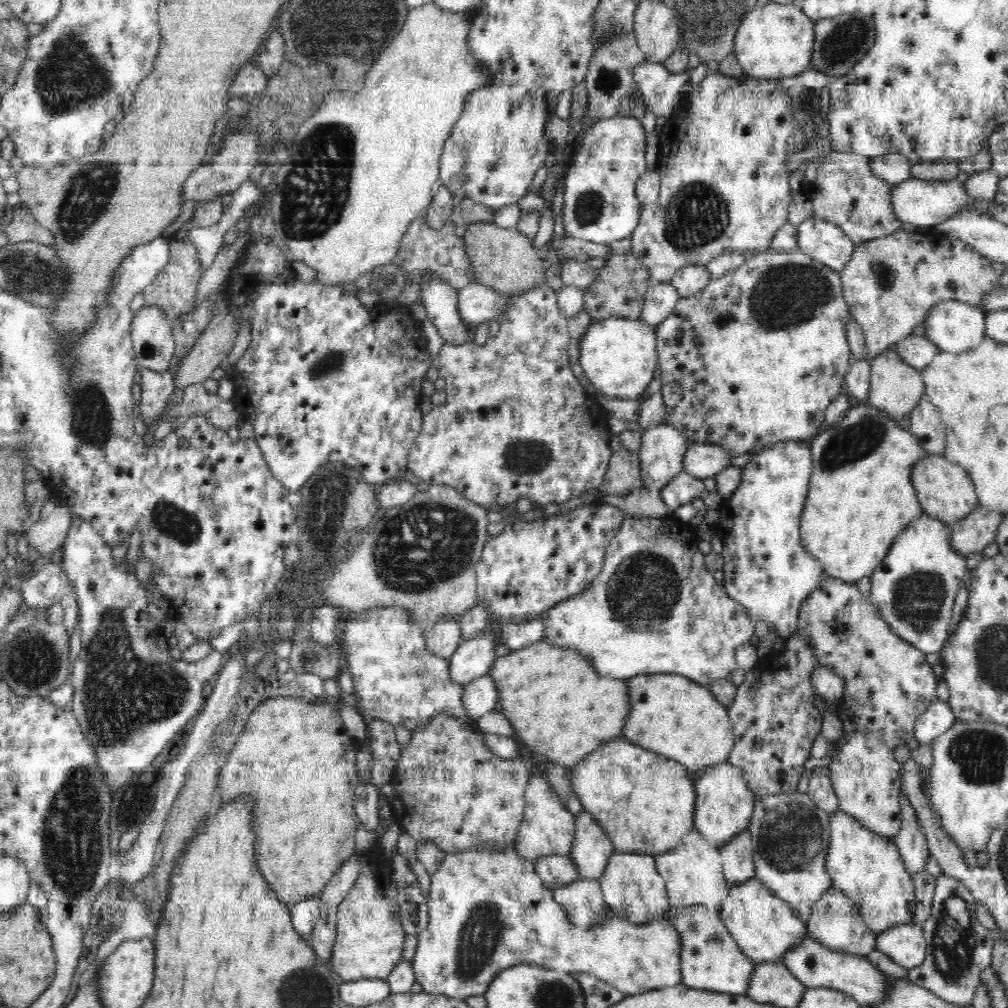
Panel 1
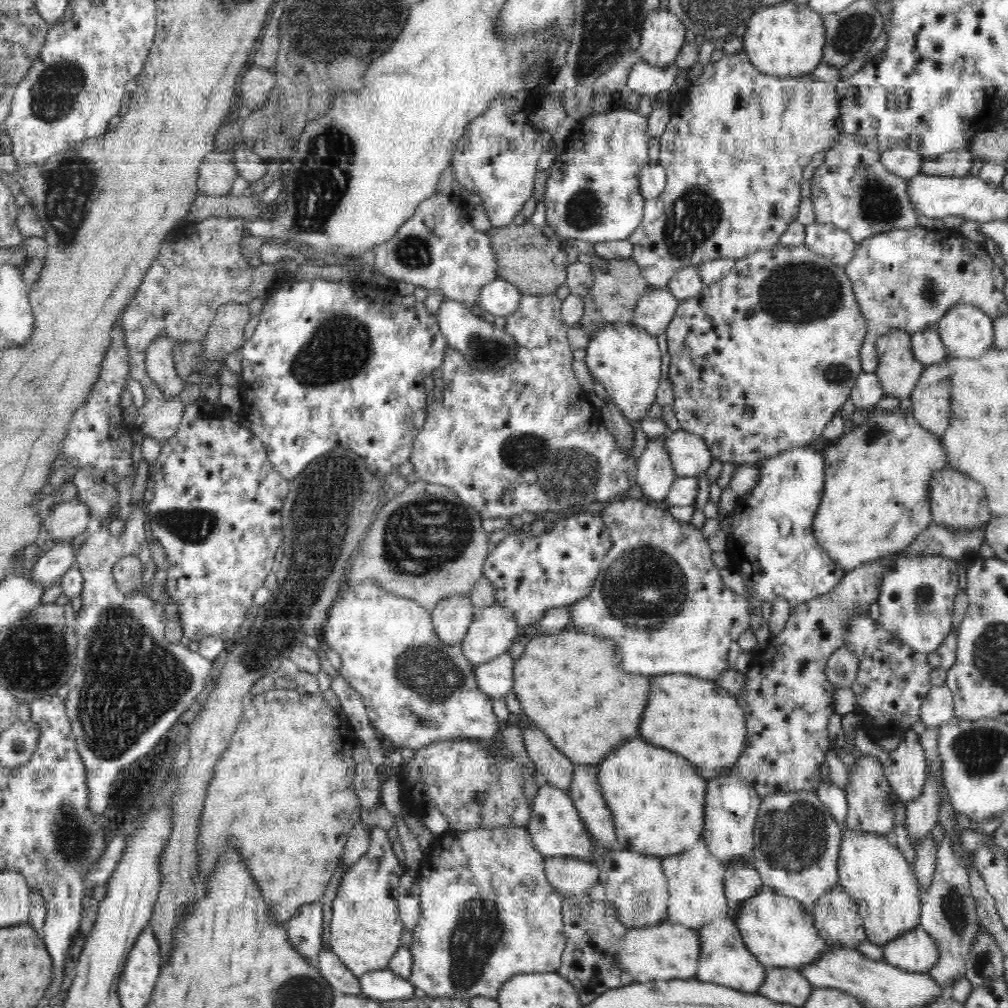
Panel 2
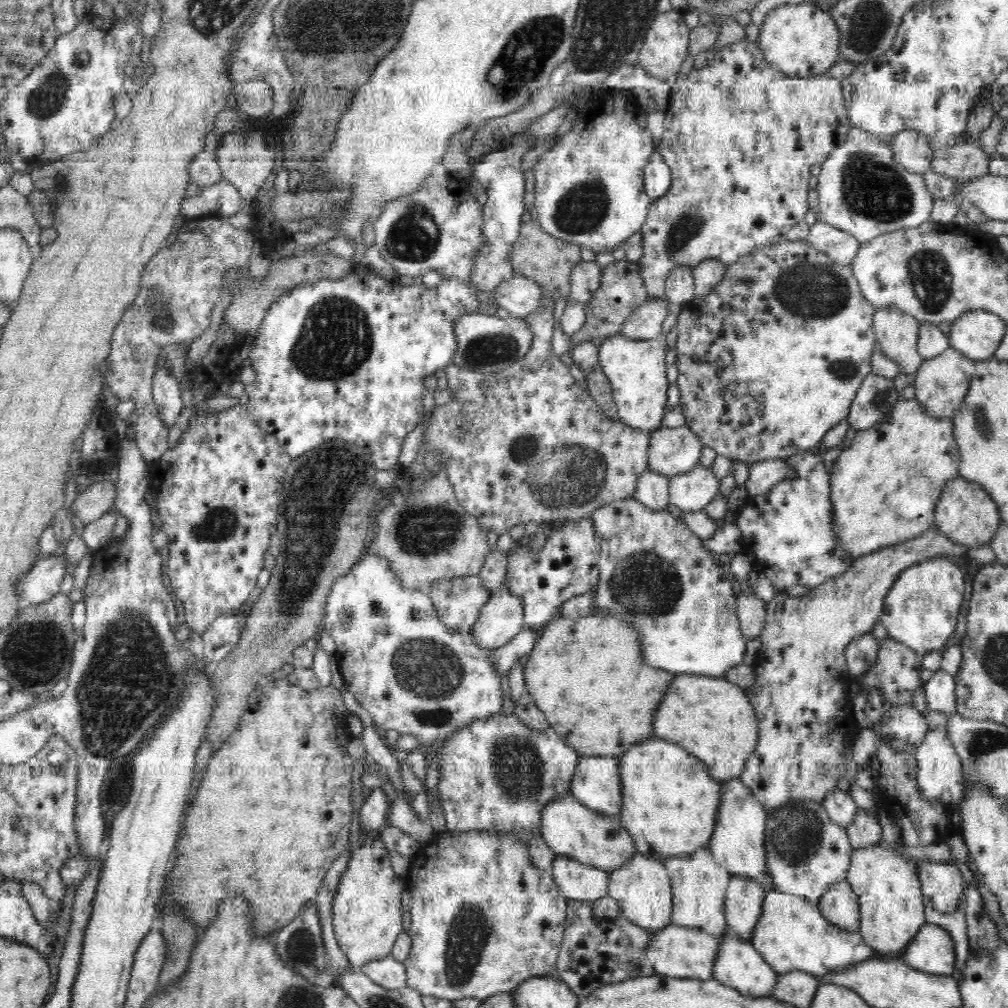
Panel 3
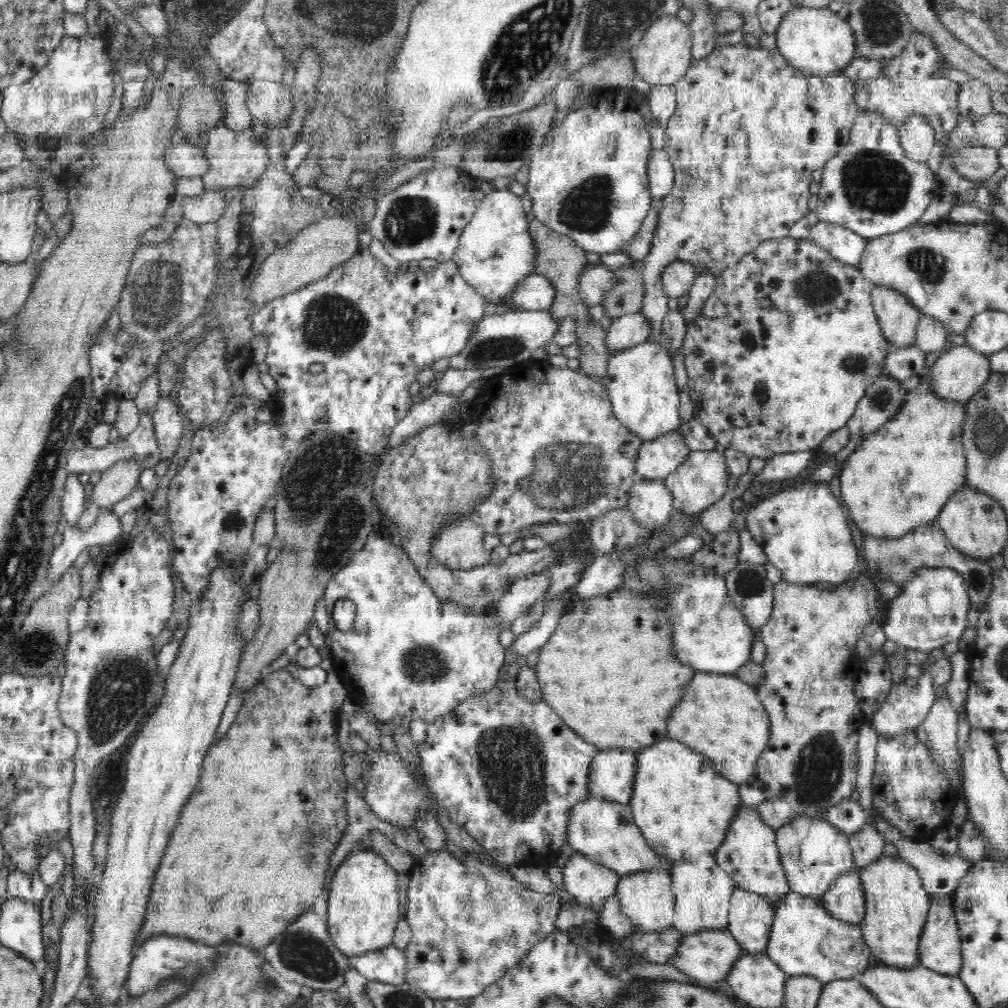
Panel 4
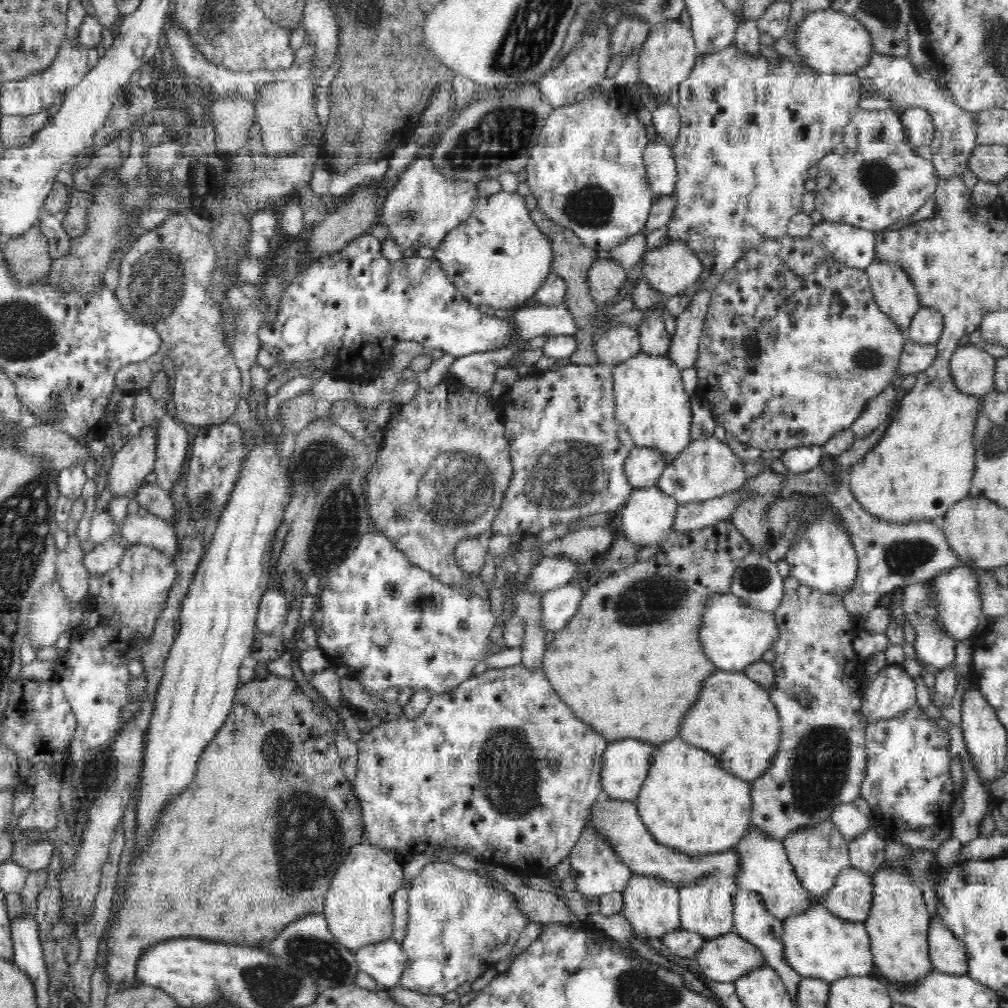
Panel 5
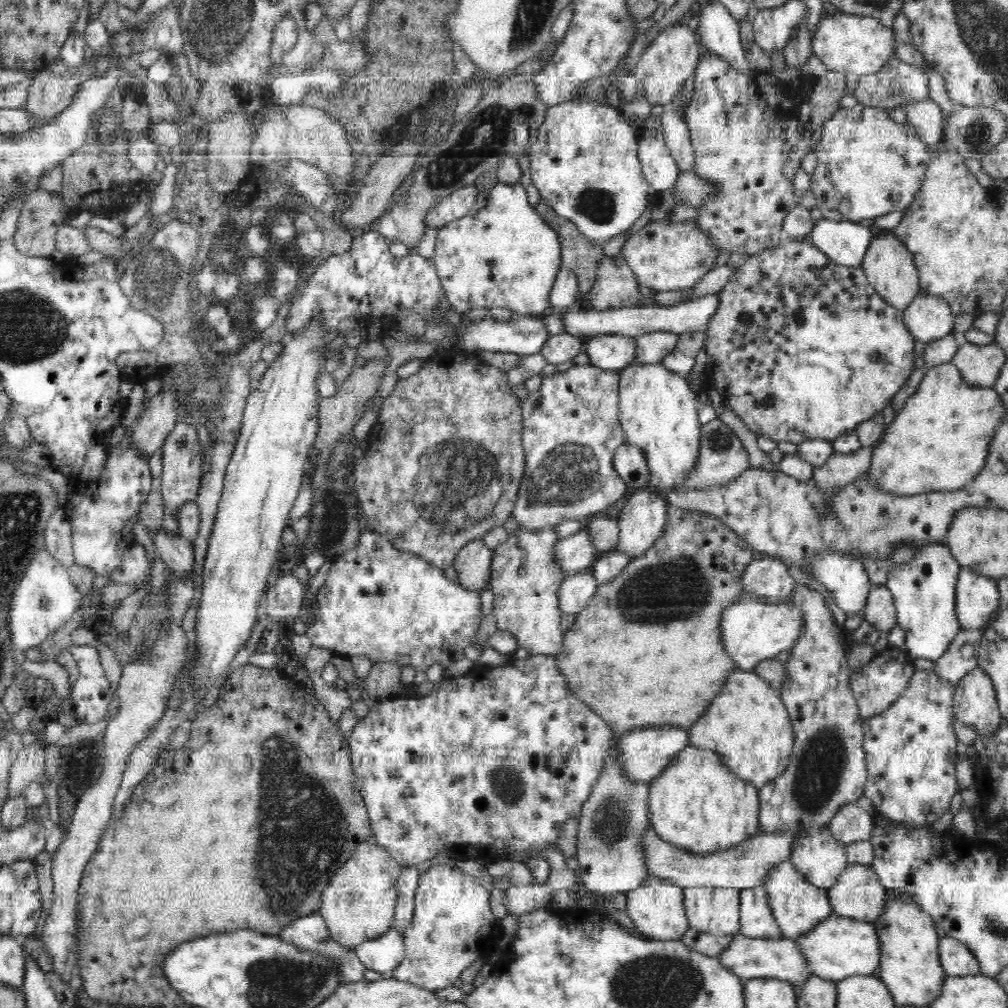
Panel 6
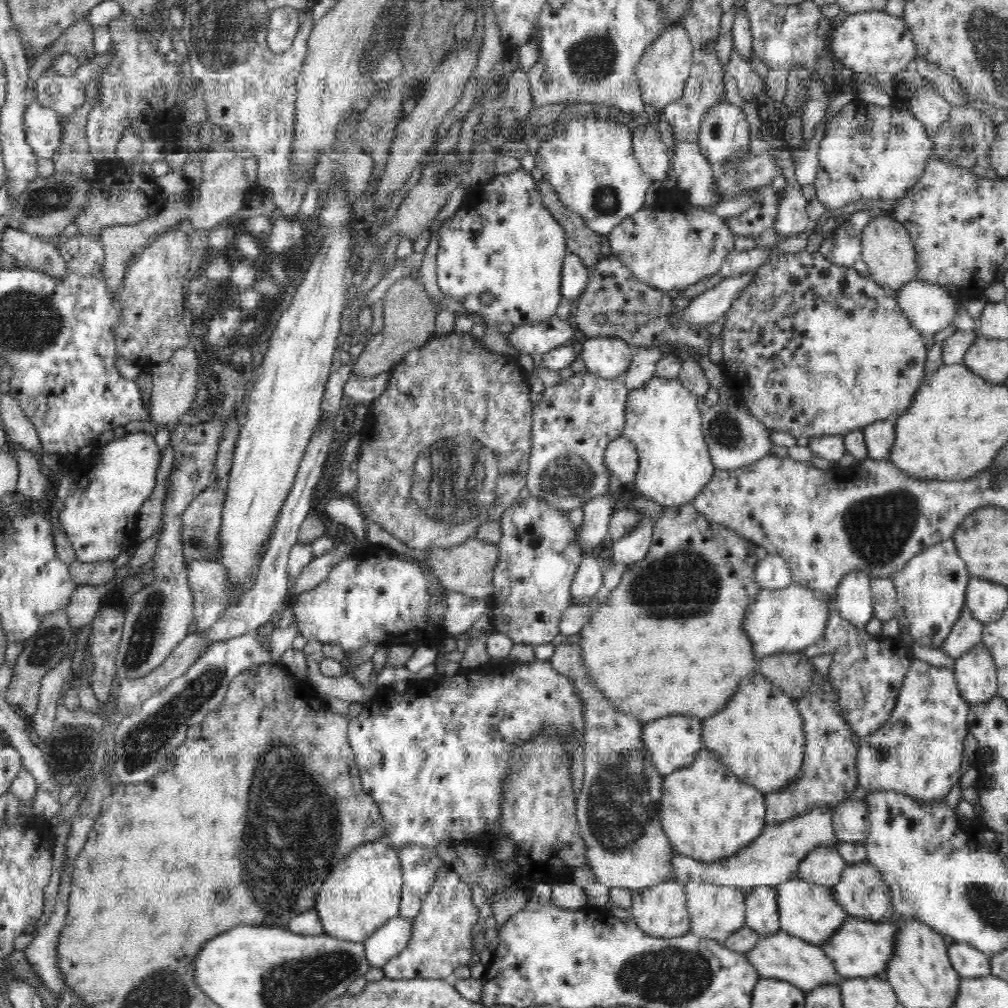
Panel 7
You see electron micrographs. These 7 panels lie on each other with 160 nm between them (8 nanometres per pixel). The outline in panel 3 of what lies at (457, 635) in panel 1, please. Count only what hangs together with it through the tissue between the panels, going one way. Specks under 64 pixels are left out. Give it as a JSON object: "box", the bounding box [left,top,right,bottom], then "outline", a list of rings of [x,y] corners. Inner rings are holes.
{"box":[428,575,491,632],"outline":[[[480,575],[454,576],[454,578],[438,578],[428,588],[428,594],[435,605],[435,610],[444,624],[452,631],[470,632],[476,619],[480,616],[481,608],[491,597],[490,589],[484,585]]]}

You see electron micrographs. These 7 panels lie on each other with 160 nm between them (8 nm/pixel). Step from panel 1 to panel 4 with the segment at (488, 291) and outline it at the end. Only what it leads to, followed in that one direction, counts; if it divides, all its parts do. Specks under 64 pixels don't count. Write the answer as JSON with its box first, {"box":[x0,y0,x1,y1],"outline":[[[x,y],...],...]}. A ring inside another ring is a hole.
{"box":[512,274,555,310],"outline":[[[534,274],[521,283],[512,295],[512,304],[522,310],[547,310],[555,295],[552,282],[541,275]]]}

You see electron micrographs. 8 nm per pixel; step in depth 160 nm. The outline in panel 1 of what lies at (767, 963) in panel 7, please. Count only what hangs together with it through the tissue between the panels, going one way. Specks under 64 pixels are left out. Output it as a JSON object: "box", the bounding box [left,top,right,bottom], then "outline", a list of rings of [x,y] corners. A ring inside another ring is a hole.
{"box":[412,843,681,1001],"outline":[[[514,843],[506,846],[504,850],[488,850],[486,852],[481,848],[470,848],[470,850],[462,850],[456,852],[456,854],[446,854],[438,870],[431,876],[431,885],[428,891],[430,894],[430,900],[427,902],[428,926],[424,932],[418,934],[418,944],[412,964],[415,979],[422,986],[424,993],[445,994],[446,997],[454,997],[465,1001],[469,996],[484,994],[498,974],[511,966],[519,964],[538,965],[547,969],[561,970],[573,977],[578,976],[578,972],[585,972],[595,976],[600,981],[612,983],[612,986],[615,986],[616,990],[620,990],[624,997],[644,994],[648,990],[664,990],[664,988],[678,986],[681,983],[680,935],[667,917],[636,924],[628,921],[628,919],[616,917],[616,913],[610,909],[610,906],[606,905],[605,915],[601,923],[596,923],[591,927],[576,927],[566,917],[564,907],[554,900],[552,889],[549,889],[538,876],[535,870],[535,860],[526,860],[518,855]]]}

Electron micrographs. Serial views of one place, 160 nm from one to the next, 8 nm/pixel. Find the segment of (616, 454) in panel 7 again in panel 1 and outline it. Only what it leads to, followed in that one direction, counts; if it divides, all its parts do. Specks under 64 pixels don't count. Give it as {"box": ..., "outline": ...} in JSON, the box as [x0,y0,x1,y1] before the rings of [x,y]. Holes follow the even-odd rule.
{"box":[684,442,733,479],"outline":[[[690,442],[684,454],[684,471],[700,479],[713,477],[731,466],[733,455],[718,445]]]}

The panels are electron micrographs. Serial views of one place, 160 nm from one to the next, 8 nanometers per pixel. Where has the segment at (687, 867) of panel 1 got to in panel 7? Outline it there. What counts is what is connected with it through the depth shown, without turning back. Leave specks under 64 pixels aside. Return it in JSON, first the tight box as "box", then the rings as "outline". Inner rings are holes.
{"box":[684,880,745,942],"outline":[[[694,880],[684,885],[687,911],[691,919],[690,932],[693,935],[723,942],[737,927],[745,926],[745,890],[736,886]]]}

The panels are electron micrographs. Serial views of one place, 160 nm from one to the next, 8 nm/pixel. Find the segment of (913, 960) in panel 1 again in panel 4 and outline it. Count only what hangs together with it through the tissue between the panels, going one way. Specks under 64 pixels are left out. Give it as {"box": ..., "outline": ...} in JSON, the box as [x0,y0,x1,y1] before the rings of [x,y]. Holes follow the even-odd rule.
{"box":[918,899,963,975],"outline":[[[951,899],[930,900],[931,906],[919,940],[918,964],[944,975],[956,975],[963,963],[961,936]]]}

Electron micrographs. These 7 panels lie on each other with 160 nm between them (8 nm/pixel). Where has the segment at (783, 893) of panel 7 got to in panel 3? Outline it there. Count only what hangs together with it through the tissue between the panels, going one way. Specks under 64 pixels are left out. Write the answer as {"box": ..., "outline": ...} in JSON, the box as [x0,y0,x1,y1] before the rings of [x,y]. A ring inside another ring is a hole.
{"box":[707,778,774,892],"outline":[[[736,778],[736,782],[723,781],[724,786],[728,784],[728,800],[724,800],[724,810],[718,813],[717,824],[714,834],[710,840],[707,849],[714,855],[716,862],[723,867],[728,874],[732,876],[744,877],[745,880],[754,880],[760,884],[762,889],[768,892],[774,891],[774,877],[768,869],[767,853],[766,853],[766,828],[767,814],[764,807],[752,798],[752,794],[748,794],[748,790],[744,790],[744,786],[740,786],[740,779]]]}

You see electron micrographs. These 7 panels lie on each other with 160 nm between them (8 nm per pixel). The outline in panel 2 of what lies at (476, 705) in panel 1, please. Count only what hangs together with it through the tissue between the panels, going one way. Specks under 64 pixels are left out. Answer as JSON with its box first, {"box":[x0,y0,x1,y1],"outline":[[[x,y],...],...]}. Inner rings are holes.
{"box":[475,652,515,700],"outline":[[[508,652],[500,654],[490,662],[484,662],[475,668],[476,685],[491,700],[503,698],[512,691],[514,684],[513,666],[515,660]]]}

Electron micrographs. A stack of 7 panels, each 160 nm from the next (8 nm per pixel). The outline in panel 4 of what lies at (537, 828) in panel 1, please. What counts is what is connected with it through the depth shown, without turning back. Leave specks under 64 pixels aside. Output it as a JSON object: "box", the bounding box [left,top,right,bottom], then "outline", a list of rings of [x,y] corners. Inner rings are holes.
{"box":[566,797,672,875],"outline":[[[588,797],[572,808],[566,843],[576,853],[588,855],[619,875],[640,873],[643,870],[672,870],[672,860],[664,858],[647,845],[643,831],[636,826],[629,804],[608,802],[607,799]]]}

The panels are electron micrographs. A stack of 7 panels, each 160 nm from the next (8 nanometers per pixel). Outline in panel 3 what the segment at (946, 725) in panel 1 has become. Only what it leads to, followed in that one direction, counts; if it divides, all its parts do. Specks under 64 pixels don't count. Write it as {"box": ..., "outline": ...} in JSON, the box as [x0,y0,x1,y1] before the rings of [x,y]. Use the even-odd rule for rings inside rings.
{"box":[924,669,956,716],"outline":[[[942,669],[934,673],[932,678],[924,684],[927,708],[934,712],[944,712],[949,716],[956,714],[954,677]]]}

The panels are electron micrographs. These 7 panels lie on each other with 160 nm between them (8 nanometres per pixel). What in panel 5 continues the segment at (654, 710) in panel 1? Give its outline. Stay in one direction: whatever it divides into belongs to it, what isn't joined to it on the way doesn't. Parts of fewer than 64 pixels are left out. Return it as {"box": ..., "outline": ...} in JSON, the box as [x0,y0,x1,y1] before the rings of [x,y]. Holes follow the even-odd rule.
{"box":[678,670,780,781],"outline":[[[715,670],[712,678],[708,678],[708,686],[704,686],[704,694],[700,694],[694,706],[691,706],[688,718],[679,726],[678,736],[687,743],[716,756],[719,765],[730,774],[745,781],[755,781],[763,776],[775,762],[780,750],[780,719],[775,703],[771,701],[768,690],[752,681],[743,671]]]}

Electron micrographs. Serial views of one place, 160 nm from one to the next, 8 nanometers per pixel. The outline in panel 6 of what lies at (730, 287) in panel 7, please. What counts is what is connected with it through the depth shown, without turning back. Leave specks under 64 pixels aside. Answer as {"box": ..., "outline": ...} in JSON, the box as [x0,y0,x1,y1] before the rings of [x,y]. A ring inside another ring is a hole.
{"box":[561,292,719,338],"outline":[[[719,292],[717,294],[706,294],[702,298],[686,300],[670,306],[633,306],[628,309],[591,310],[582,311],[576,308],[563,310],[561,321],[563,322],[564,333],[572,336],[588,336],[589,338],[598,335],[621,334],[629,337],[639,337],[640,335],[666,331],[674,334],[684,332],[705,332],[712,316],[719,305]]]}

